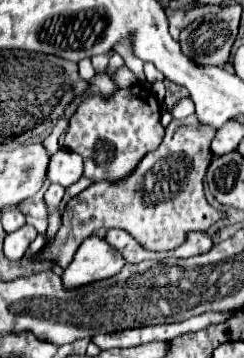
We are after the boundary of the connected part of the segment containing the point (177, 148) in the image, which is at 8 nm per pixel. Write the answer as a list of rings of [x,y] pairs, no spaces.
[[[191,114],[183,120],[171,120],[171,124],[165,128],[165,138],[161,142],[161,146],[153,152],[149,152],[137,166],[135,174],[131,174],[131,178],[127,178],[125,182],[115,182],[115,186],[111,186],[109,182],[101,182],[101,184],[91,184],[87,190],[83,190],[79,196],[75,196],[63,214],[61,220],[61,228],[55,236],[55,240],[51,244],[47,244],[39,256],[53,260],[55,264],[59,264],[61,268],[67,268],[69,262],[73,260],[73,254],[77,252],[79,244],[89,238],[91,234],[99,232],[99,230],[109,230],[109,228],[121,228],[125,232],[129,232],[133,238],[137,238],[147,250],[175,250],[177,246],[181,246],[187,240],[189,232],[207,232],[213,224],[217,224],[219,220],[225,218],[225,212],[213,208],[207,198],[205,198],[205,190],[203,190],[203,176],[207,172],[207,166],[211,164],[211,140],[215,136],[215,128],[205,126],[197,120],[197,114]]]

